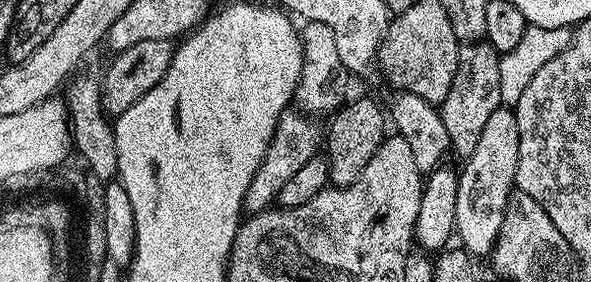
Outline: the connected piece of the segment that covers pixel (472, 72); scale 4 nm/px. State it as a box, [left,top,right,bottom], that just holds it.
[441,39,500,159]

